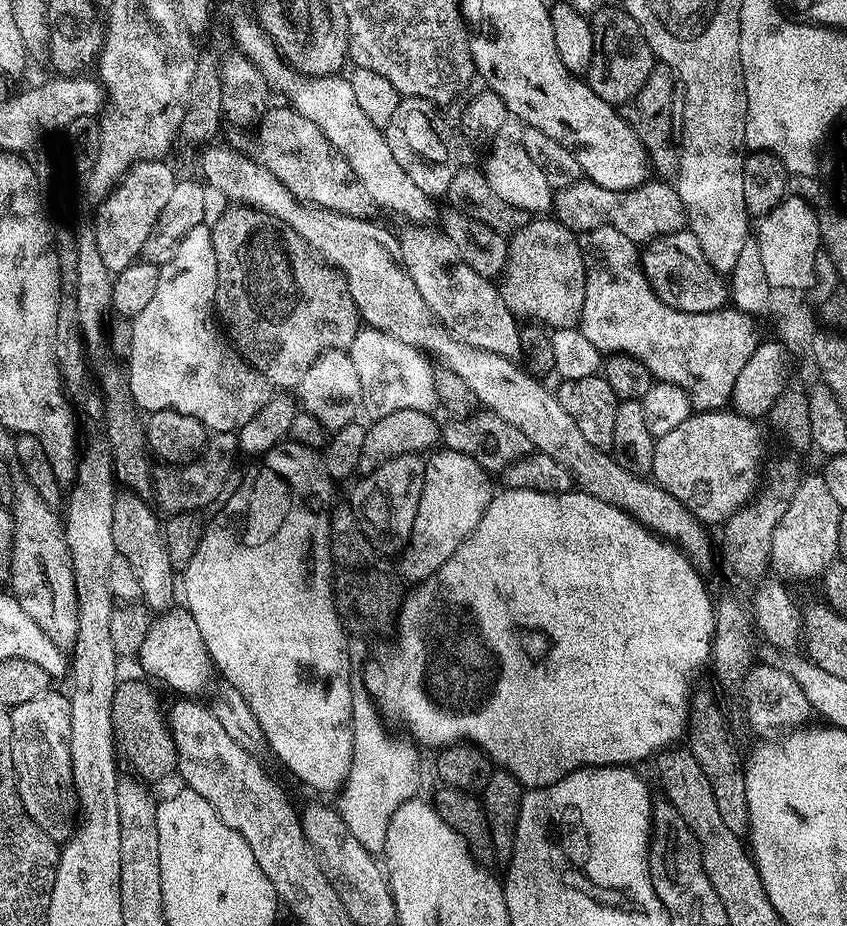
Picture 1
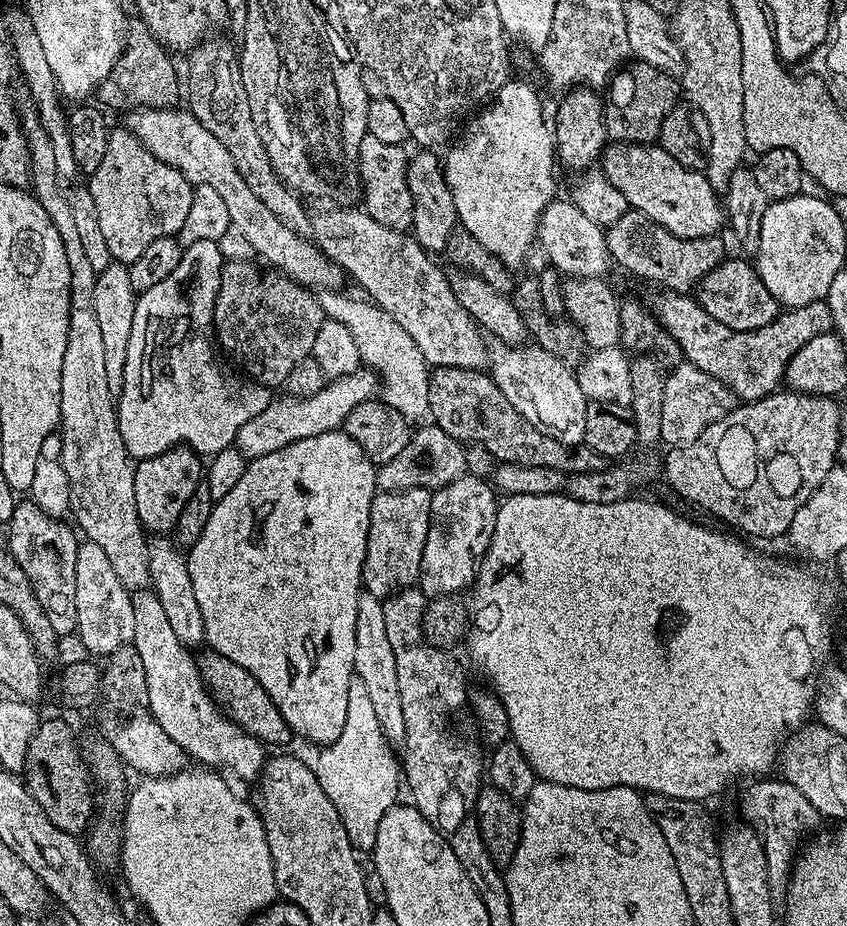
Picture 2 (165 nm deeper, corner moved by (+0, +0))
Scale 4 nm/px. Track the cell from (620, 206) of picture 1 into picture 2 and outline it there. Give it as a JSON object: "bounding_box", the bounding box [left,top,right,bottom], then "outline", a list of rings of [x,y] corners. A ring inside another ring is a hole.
{"bounding_box":[604,210,725,293],"outline":[[[630,210],[618,218],[605,231],[604,237],[613,261],[616,260],[628,272],[642,276],[646,280],[654,280],[669,292],[691,293],[700,283],[700,279],[714,266],[725,259],[724,244],[719,235],[702,238],[682,238],[672,234],[666,226],[658,226],[646,214]]]}

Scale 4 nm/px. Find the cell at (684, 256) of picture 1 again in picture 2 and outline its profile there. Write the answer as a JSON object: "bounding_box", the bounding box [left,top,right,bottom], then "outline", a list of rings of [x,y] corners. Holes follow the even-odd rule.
{"bounding_box":[694,258,782,330],"outline":[[[725,258],[714,266],[700,279],[700,283],[694,292],[694,299],[700,303],[702,310],[710,314],[710,318],[718,318],[722,326],[730,326],[730,330],[762,330],[762,326],[768,326],[778,318],[782,311],[782,305],[773,294],[763,285],[762,278],[751,263],[744,260],[731,260]]]}

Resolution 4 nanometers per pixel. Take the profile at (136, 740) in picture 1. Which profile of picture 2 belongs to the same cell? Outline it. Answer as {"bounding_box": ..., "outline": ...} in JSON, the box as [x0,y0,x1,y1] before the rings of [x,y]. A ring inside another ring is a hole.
{"bounding_box":[22,719,94,837],"outline":[[[45,719],[28,743],[22,779],[28,792],[49,816],[54,826],[79,837],[94,819],[94,784],[84,763],[76,732],[64,720]]]}

